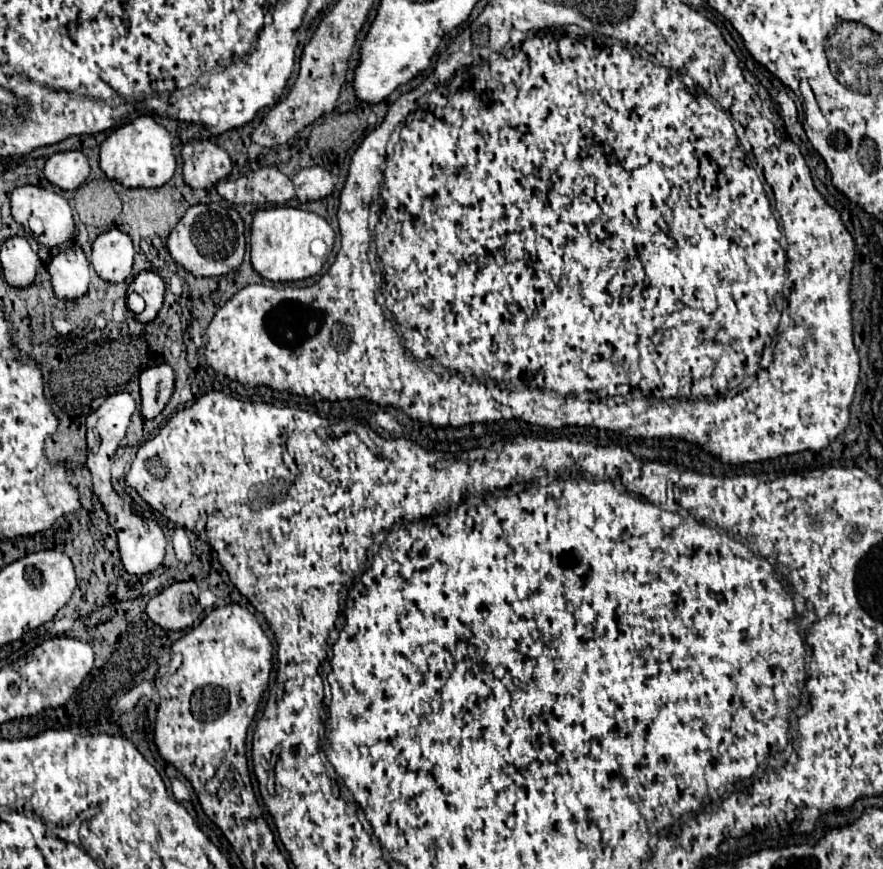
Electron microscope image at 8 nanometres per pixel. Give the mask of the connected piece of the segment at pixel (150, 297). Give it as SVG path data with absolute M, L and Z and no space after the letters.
M144 270L134 276L134 280L128 286L128 292L138 292L146 300L146 310L136 316L140 322L150 322L156 318L156 314L162 308L164 302L164 292L166 292L166 282L152 270Z

